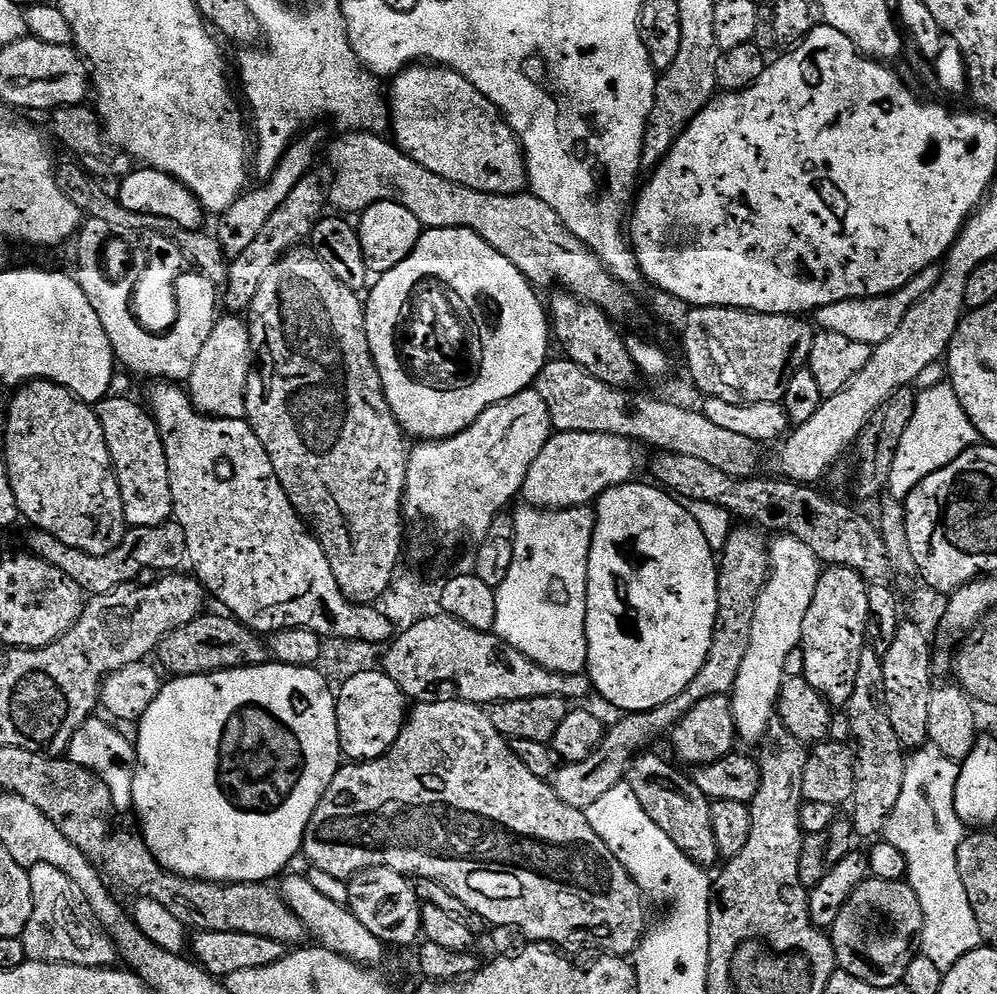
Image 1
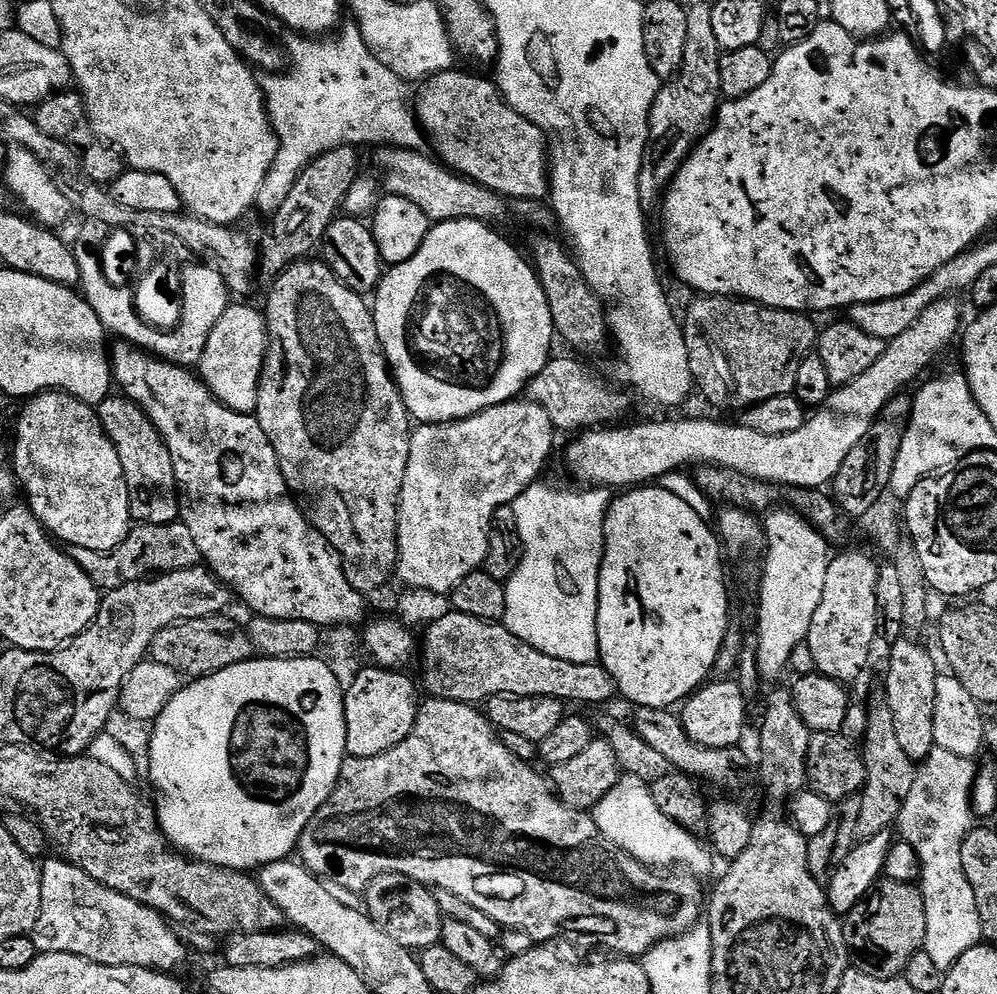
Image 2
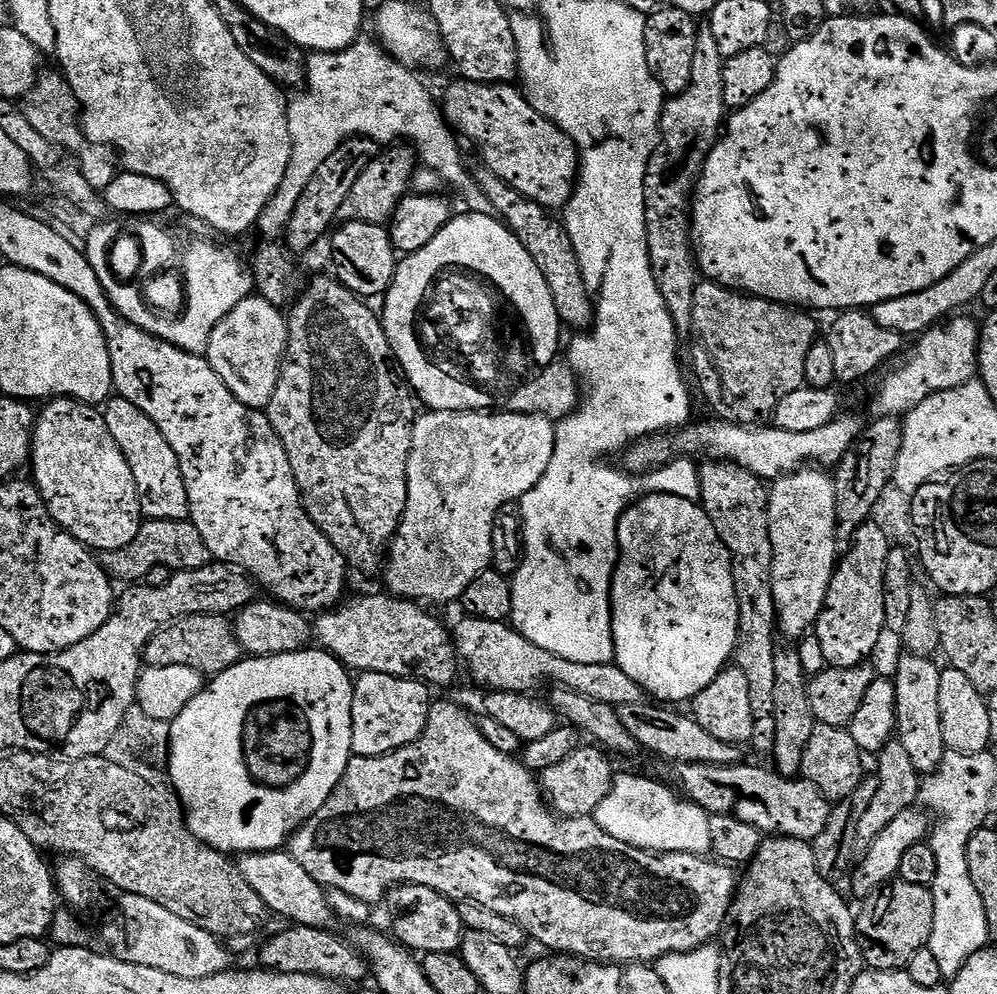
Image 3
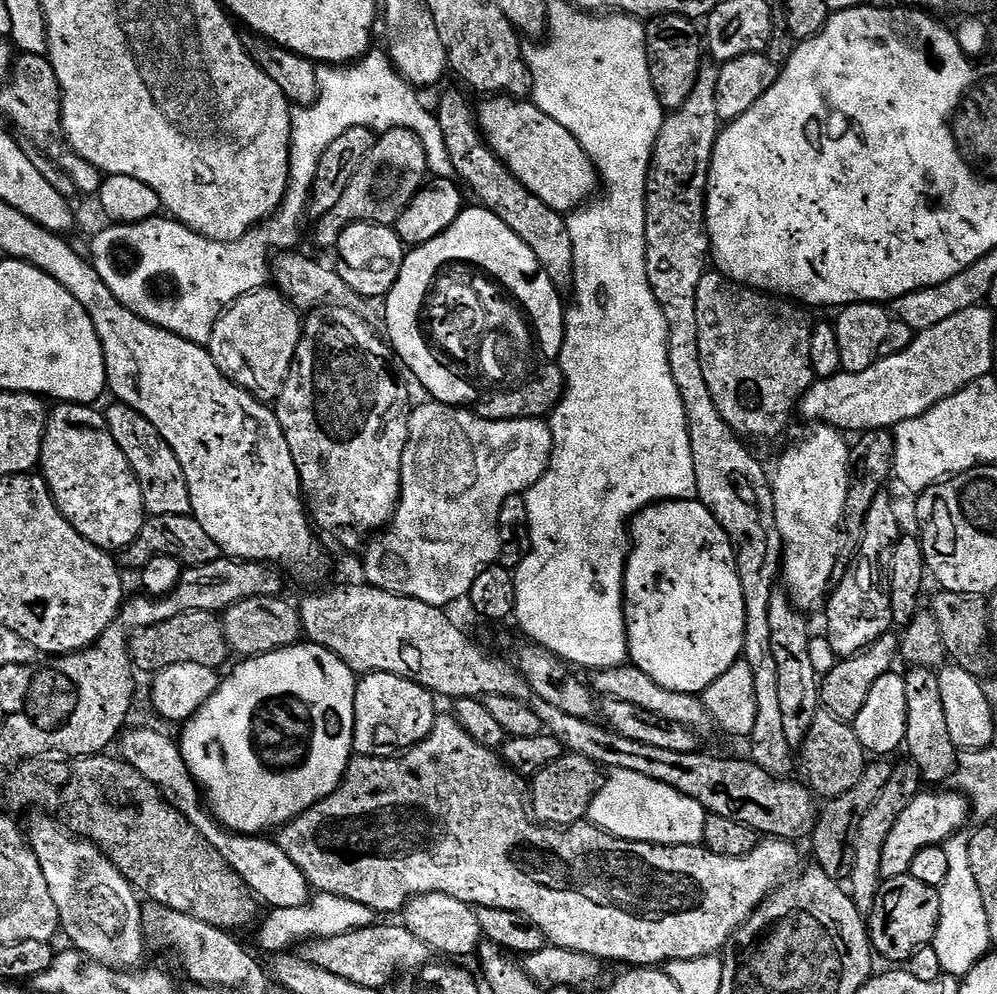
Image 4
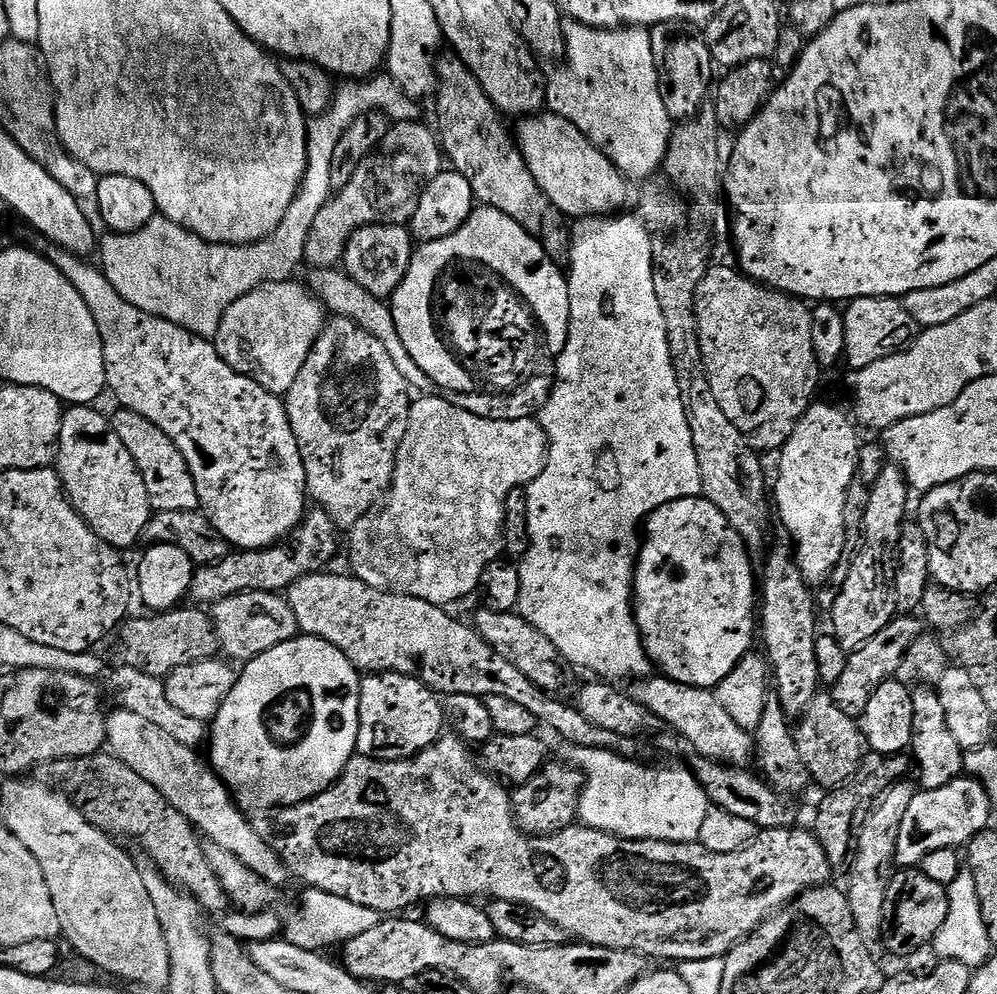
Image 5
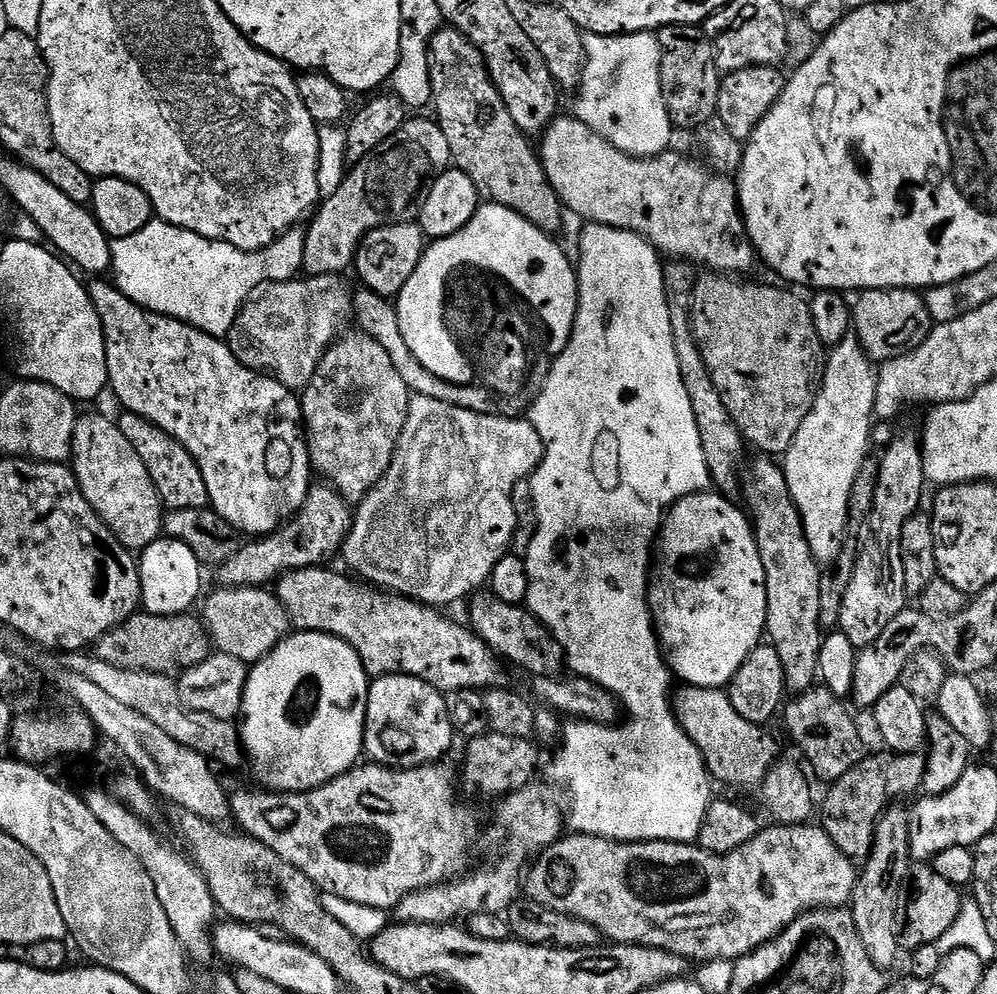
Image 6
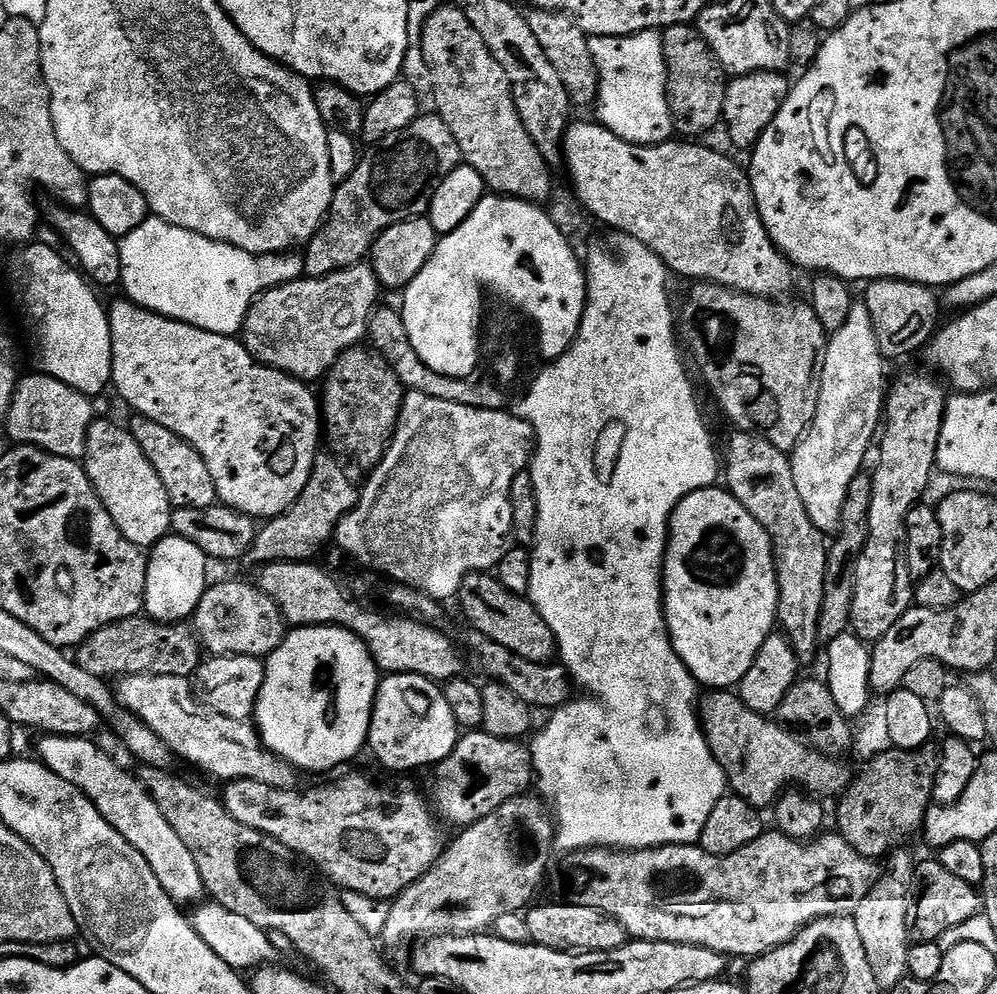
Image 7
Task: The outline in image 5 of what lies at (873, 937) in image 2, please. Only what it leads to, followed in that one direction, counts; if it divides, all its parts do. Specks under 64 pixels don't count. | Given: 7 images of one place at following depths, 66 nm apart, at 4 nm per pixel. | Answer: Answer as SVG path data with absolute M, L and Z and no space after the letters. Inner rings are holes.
M919 868L897 871L888 887L882 944L894 955L906 958L911 952L918 950L918 946L926 946L935 941L938 930L942 930L942 924L946 922L949 910L950 902L945 885L926 878L926 874Z

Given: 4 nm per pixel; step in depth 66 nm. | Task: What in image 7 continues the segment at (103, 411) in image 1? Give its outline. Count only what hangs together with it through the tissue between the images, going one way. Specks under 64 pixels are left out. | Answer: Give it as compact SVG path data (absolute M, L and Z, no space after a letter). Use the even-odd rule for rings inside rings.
M139 414L131 418L130 431L134 442L138 442L138 446L142 446L142 454L150 458L150 466L158 470L158 478L162 478L162 486L166 486L173 509L208 508L217 503L214 478L210 478L210 470L194 446L187 444L178 434L166 430L166 426L158 426L158 422L150 418Z

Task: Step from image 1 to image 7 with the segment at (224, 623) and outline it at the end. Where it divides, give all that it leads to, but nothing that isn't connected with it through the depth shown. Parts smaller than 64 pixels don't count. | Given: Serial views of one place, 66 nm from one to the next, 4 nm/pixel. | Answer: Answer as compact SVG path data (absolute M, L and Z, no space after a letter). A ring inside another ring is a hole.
M141 614L102 626L102 630L78 645L74 659L82 670L105 678L119 678L125 674L191 677L202 663L202 645L200 637L187 623L161 622Z

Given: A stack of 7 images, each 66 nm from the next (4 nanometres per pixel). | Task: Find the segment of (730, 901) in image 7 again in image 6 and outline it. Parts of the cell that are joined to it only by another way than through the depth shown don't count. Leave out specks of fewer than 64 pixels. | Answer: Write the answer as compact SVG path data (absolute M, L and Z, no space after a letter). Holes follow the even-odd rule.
M811 823L771 827L765 827L761 830L754 839L746 842L746 846L721 856L711 856L709 852L702 850L695 843L679 840L625 842L623 839L607 836L565 834L531 861L526 872L526 892L531 899L536 900L542 906L550 906L550 910L558 910L562 914L582 918L582 922L597 928L601 937L612 944L641 944L647 948L661 948L667 952L683 956L689 962L707 962L709 960L731 960L735 962L741 956L753 952L755 948L761 948L768 940L773 940L780 931L786 926L790 926L790 922L794 922L804 912L811 912L813 908L845 907L851 901L852 892L856 888L857 865L853 864L850 858L846 858L846 854L842 854L842 850L838 850L838 846L834 846L834 842L825 834L823 827L812 828Z

